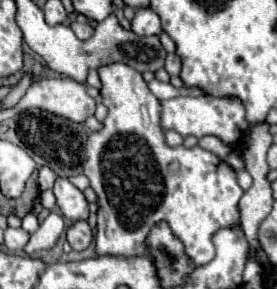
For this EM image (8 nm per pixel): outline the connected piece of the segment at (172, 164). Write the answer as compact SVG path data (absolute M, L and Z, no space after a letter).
M111 64L99 72L103 88L103 104L109 108L103 128L93 132L85 144L87 164L85 176L91 182L91 188L97 194L97 234L95 234L95 252L97 256L139 256L145 252L145 240L151 228L165 220L173 234L183 242L185 254L195 266L207 264L215 256L213 234L221 228L241 226L239 222L239 200L243 188L237 182L237 172L213 152L203 150L201 146L193 148L171 148L165 144L165 134L159 124L161 102L151 94L143 76L133 72L127 64Z

